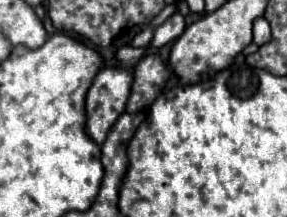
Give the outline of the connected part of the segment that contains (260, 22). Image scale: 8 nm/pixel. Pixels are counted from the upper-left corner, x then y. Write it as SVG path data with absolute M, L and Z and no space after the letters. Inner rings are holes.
M257 17L253 21L253 43L257 45L265 45L271 39L271 29L265 17Z

